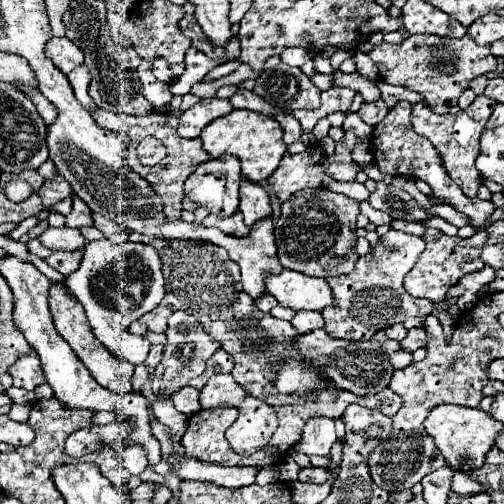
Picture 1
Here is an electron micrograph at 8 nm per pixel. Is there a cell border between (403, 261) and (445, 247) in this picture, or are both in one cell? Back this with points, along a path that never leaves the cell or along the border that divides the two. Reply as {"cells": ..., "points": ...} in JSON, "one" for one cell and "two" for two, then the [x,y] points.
{"cells":"two","points":[[424,237],[426,242],[425,251],[419,256],[417,263],[405,276],[404,287],[411,296],[430,300],[434,304]]}

